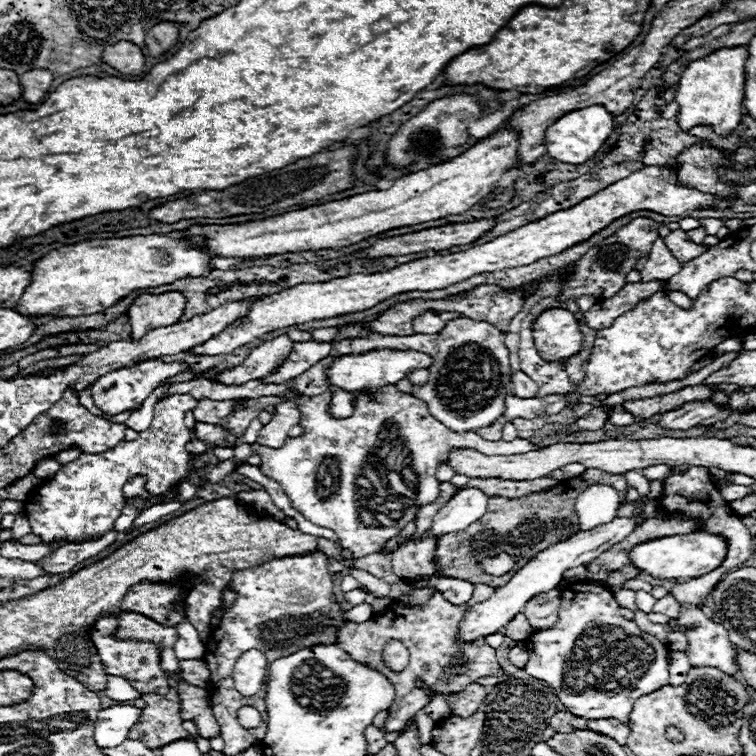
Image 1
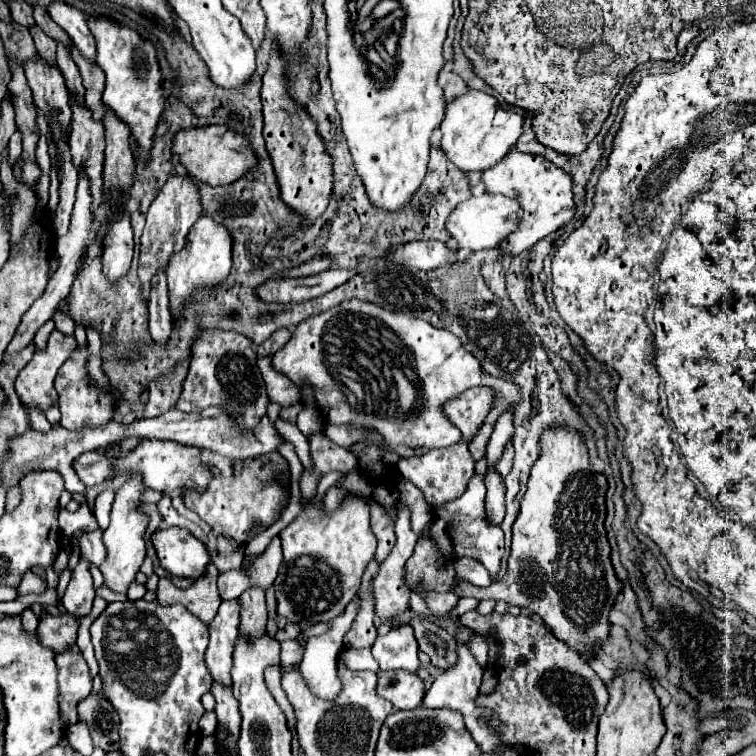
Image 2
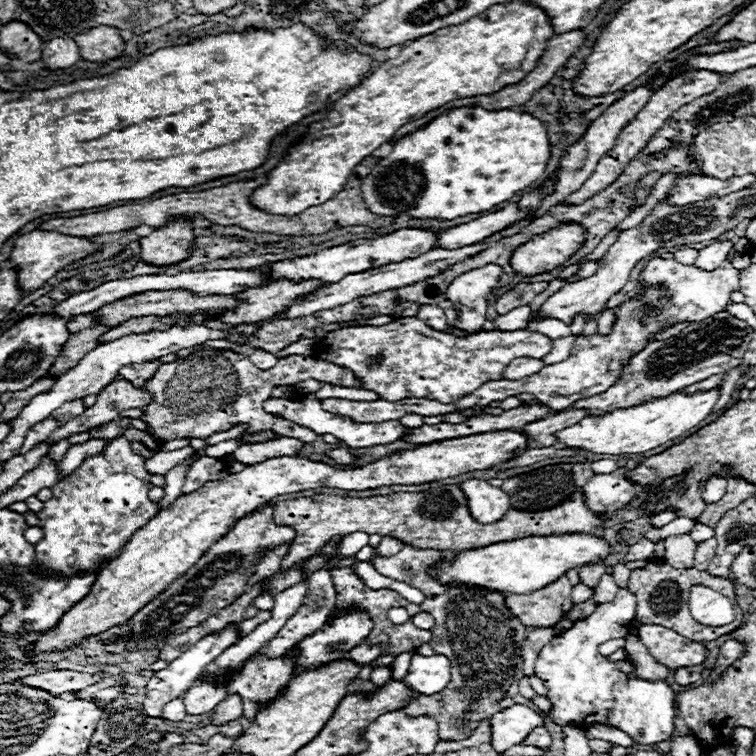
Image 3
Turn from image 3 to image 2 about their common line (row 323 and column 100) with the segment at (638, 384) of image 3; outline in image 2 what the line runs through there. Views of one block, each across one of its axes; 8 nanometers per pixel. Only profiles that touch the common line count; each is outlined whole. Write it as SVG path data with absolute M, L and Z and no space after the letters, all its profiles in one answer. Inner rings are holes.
M88 696L84 702L78 704L78 718L88 722L94 746L104 748L106 752L118 750L118 716L112 712L112 706L100 696Z

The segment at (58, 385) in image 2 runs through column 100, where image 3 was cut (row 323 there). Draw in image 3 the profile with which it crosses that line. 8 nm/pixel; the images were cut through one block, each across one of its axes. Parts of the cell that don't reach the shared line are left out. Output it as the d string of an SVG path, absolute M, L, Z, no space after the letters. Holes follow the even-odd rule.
M396 318L390 324L384 326L350 326L326 332L314 350L314 358L338 364L346 370L352 370L352 374L362 382L364 390L374 390L382 400L398 402L404 398L428 398L442 404L456 402L468 394L472 394L476 388L490 380L498 380L502 376L502 370L514 360L514 358L544 358L552 350L552 340L544 334L530 332L530 330L516 330L516 332L478 332L466 338L458 338L446 332L438 332L434 328L428 328L418 318Z

